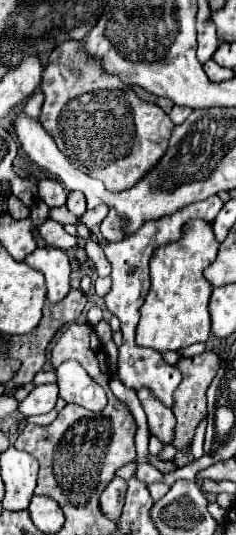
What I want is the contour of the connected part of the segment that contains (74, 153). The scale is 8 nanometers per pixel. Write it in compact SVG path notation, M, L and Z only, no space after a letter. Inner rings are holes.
M70 40L52 50L40 90L44 92L40 124L54 138L60 152L66 154L66 158L82 172L102 180L106 190L122 192L136 186L138 180L142 180L160 162L162 154L166 154L166 146L174 130L168 114L160 106L140 100L118 76L106 74L106 70L102 70L102 62L86 54L84 40Z

